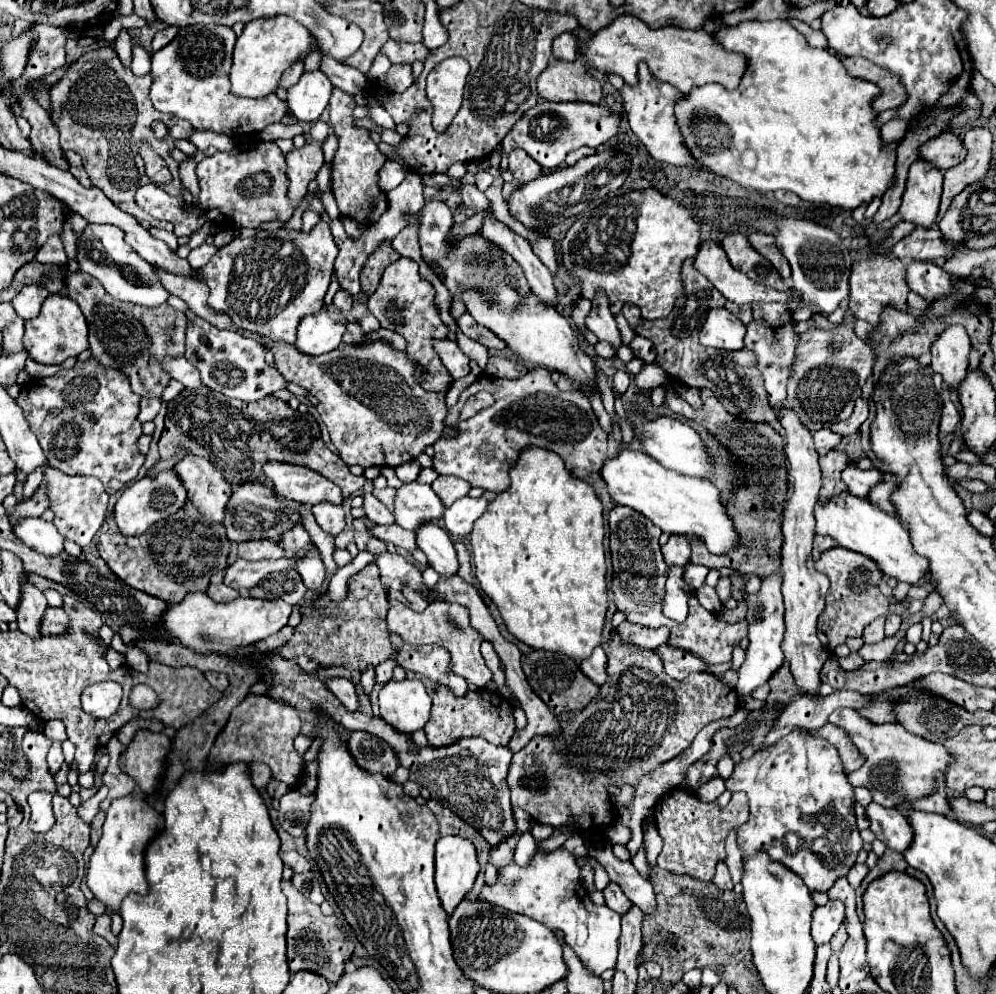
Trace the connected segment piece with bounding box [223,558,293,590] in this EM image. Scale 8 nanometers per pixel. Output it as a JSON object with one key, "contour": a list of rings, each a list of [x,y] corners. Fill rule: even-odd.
{"contour":[[[235,560],[227,570],[225,570],[225,586],[231,586],[235,590],[241,588],[253,588],[257,586],[267,574],[271,572],[279,572],[279,570],[287,570],[293,568],[293,560],[257,560],[257,562],[249,562],[249,560]]]}

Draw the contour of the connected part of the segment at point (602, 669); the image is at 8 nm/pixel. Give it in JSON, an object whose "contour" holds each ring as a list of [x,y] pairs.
{"contour":[[[601,646],[597,650],[593,650],[593,656],[589,656],[587,660],[581,660],[581,672],[585,672],[597,684],[607,682],[607,678],[609,678],[607,676],[607,656]]]}

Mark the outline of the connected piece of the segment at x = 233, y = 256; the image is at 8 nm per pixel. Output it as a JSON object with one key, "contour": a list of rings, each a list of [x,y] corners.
{"contour":[[[319,222],[311,232],[303,230],[279,230],[269,236],[253,236],[253,238],[235,238],[203,266],[197,270],[197,276],[201,282],[209,286],[209,308],[215,312],[227,314],[235,326],[239,326],[245,332],[261,334],[261,344],[293,344],[297,324],[303,316],[315,314],[323,308],[325,292],[331,284],[331,272],[333,272],[333,260],[337,256],[337,246],[331,236],[329,224]]]}

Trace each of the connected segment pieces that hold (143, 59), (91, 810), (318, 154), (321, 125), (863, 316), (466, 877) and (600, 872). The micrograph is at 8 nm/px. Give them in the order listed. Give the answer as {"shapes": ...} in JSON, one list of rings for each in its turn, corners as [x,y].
{"shapes":[[[[135,46],[133,48],[133,62],[131,62],[131,72],[135,76],[145,76],[149,72],[149,54],[145,52],[145,48]]],[[[102,784],[97,793],[86,802],[82,802],[78,807],[78,814],[84,822],[90,824],[99,811],[100,803],[107,798],[109,789]]],[[[307,142],[303,148],[295,148],[287,154],[287,178],[289,192],[287,198],[293,208],[297,208],[307,194],[307,184],[317,178],[323,166],[323,152],[317,142]]],[[[317,120],[311,124],[310,135],[315,140],[324,142],[330,134],[330,127],[327,123]]],[[[873,256],[865,262],[859,262],[849,278],[849,308],[853,310],[857,320],[865,320],[873,326],[879,326],[881,322],[881,312],[887,306],[895,306],[897,310],[907,310],[907,294],[909,286],[905,280],[907,266],[899,258],[889,258],[889,256]]],[[[445,836],[435,846],[435,888],[443,910],[451,916],[473,888],[479,872],[475,846],[461,836]]],[[[589,858],[589,862],[591,862],[591,866],[595,868],[595,888],[597,888],[597,890],[603,890],[611,880],[609,880],[607,872],[605,872],[605,870],[595,862],[595,860],[591,860],[591,858]]]]}

